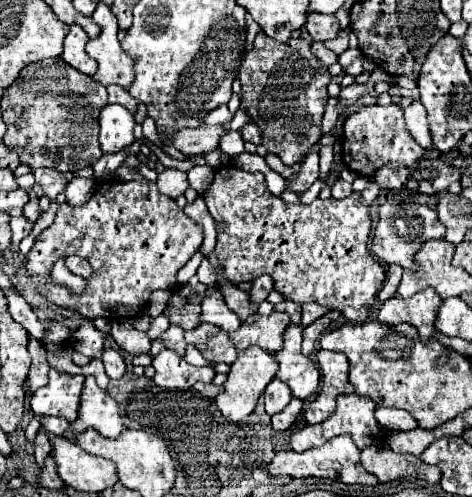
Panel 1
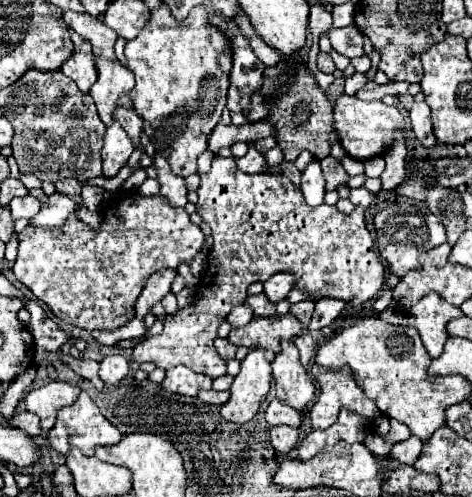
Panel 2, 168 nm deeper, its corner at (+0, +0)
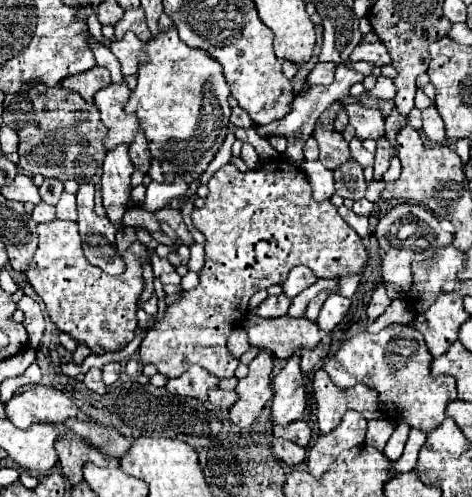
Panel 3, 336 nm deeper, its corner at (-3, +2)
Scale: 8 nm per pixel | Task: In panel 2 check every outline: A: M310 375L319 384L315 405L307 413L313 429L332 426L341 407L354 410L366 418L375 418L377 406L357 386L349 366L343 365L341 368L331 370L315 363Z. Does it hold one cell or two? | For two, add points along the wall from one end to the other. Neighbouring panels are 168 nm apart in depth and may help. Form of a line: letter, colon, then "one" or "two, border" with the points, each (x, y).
A: one

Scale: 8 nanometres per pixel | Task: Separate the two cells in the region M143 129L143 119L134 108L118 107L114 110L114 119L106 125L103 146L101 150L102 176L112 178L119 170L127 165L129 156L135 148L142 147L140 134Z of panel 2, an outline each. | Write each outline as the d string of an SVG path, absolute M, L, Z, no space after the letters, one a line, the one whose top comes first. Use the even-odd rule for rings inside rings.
M118 107L118 109L114 110L114 119L117 120L119 124L122 124L124 130L127 131L127 135L133 140L134 146L137 148L142 147L139 139L143 129L143 119L137 114L135 107Z
M112 119L104 130L101 150L102 176L112 178L119 170L127 165L129 156L137 148L127 135L122 124Z

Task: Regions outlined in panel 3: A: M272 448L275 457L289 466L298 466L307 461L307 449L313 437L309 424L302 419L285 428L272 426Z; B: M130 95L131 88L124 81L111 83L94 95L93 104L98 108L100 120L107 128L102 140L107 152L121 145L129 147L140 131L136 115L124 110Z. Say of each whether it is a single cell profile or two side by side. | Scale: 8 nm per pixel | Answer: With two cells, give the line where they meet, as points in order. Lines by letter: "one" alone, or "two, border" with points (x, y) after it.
A: two, border (273, 437), (282, 437), (305, 449)
B: one

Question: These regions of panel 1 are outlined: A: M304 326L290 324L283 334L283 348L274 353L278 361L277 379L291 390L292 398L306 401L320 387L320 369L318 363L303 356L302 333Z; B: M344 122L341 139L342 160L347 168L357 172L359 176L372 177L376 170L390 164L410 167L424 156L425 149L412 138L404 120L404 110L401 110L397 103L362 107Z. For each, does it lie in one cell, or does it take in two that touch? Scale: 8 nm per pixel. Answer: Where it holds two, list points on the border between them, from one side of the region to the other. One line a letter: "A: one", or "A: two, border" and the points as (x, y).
A: one
B: one

